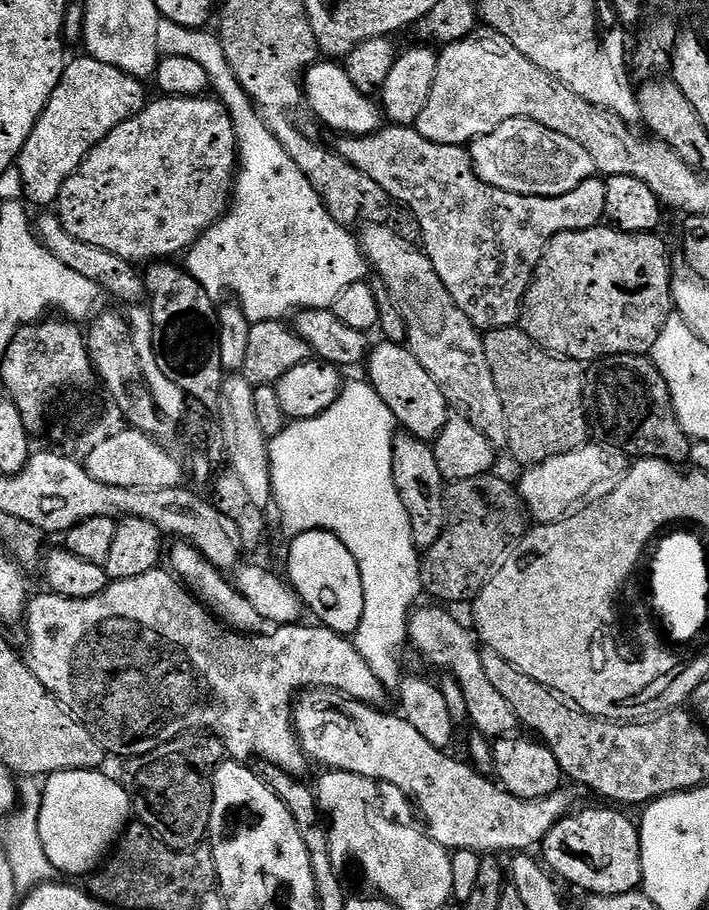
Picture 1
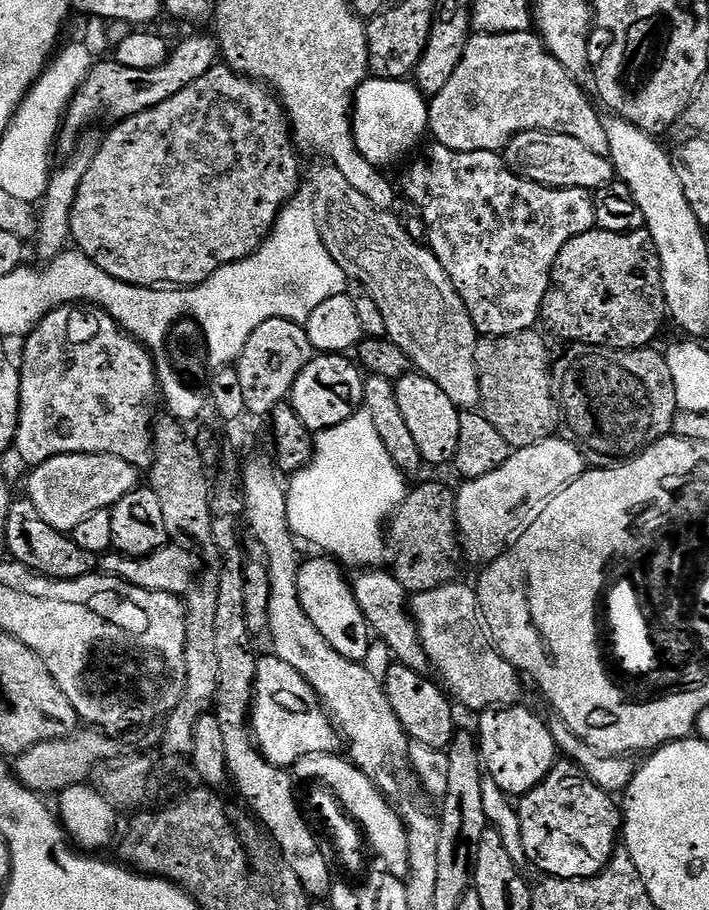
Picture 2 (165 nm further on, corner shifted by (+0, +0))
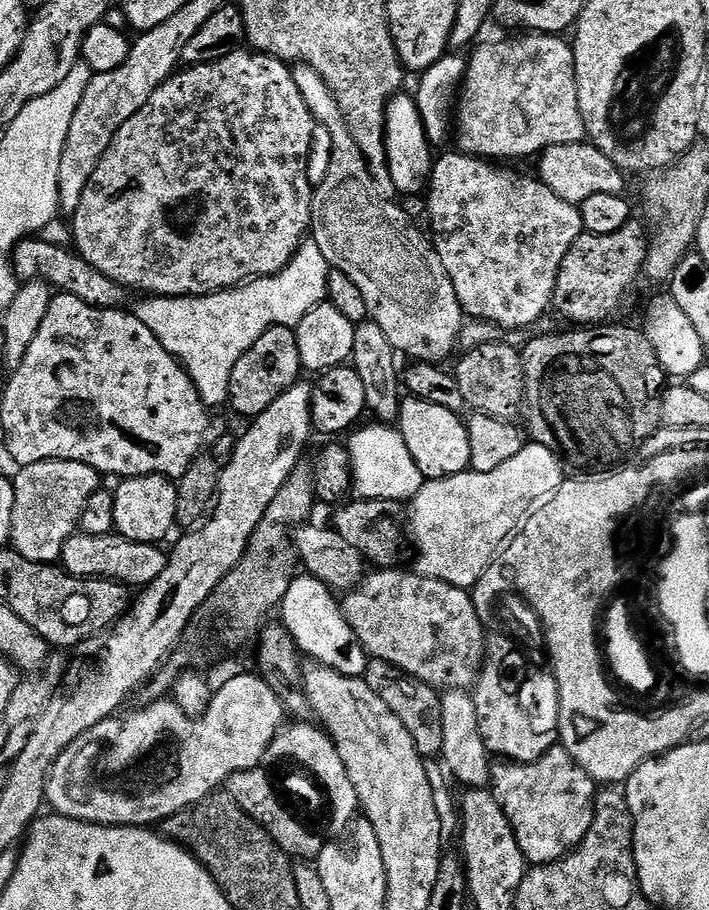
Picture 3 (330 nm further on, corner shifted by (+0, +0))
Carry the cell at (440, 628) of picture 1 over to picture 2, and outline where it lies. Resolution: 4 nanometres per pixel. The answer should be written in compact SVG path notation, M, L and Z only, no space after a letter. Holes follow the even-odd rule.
M364 570L357 576L360 577L357 580L353 579L351 581L352 593L362 610L362 614L366 618L369 629L387 646L389 652L392 653L399 663L410 666L416 672L427 673L430 668L428 655L424 652L424 647L420 641L420 631L416 628L416 622L410 615L409 593L405 592L404 588L392 576L391 571L388 570Z

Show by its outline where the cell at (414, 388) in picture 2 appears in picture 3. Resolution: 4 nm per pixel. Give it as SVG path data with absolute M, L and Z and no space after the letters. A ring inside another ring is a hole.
M415 398L401 399L398 431L406 442L406 450L410 450L410 458L418 462L418 470L422 470L425 480L441 480L469 471L468 425L460 419L457 413L446 410L442 406L434 406L434 402Z

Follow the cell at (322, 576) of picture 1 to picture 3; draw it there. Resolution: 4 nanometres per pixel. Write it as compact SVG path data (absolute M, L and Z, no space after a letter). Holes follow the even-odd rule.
M300 574L292 581L290 590L286 590L286 598L278 612L284 615L281 617L286 630L290 630L294 642L309 661L324 664L330 670L338 670L338 674L363 677L370 659L368 651L362 642L358 642L350 622L346 622L341 601L332 596L335 596L333 589L327 588L323 582Z

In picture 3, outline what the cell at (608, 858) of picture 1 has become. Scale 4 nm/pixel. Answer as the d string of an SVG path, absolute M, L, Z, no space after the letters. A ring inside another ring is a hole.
M562 746L551 748L546 755L533 764L493 763L490 791L498 806L502 806L510 822L525 861L532 866L553 864L556 860L567 856L580 845L582 838L586 838L594 822L598 785L590 778L590 774L586 774L586 770L582 770L582 766L572 761L570 754Z

